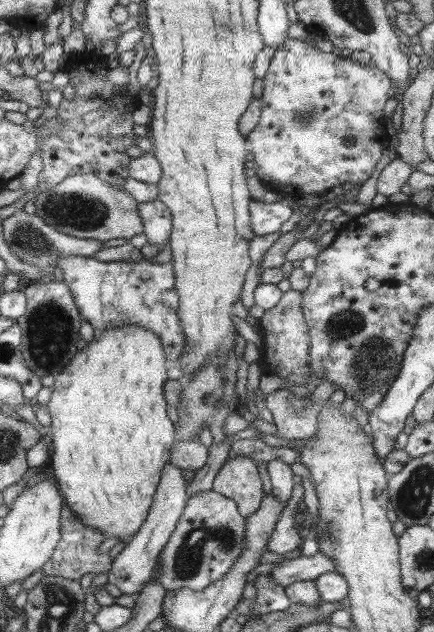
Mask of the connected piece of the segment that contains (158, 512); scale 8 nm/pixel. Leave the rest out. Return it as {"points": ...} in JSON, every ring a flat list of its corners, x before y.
{"points":[[167,465,162,470,161,480,157,485,157,492,153,496,153,504,150,505,148,517,141,529,132,536,123,549,114,557,110,568,107,570,107,583,114,585,121,594,132,597,142,588,142,585,151,576,151,571,156,566,158,554,169,542,170,534,175,530,178,520,181,518,186,501,189,500,184,480,183,470]]}

